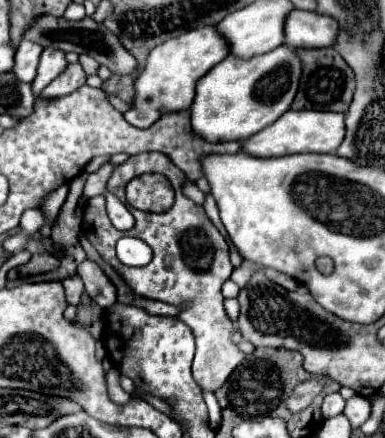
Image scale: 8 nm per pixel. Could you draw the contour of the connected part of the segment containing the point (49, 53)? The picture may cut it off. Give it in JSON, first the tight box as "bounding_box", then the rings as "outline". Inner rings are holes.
{"bounding_box":[32,49,66,97],"outline":[[[44,49],[42,57],[40,57],[40,65],[38,65],[38,73],[36,79],[32,81],[32,93],[34,97],[38,97],[42,93],[42,87],[46,87],[54,75],[58,75],[58,71],[62,71],[62,67],[66,67],[66,59],[62,51],[54,51],[54,49]]]}

